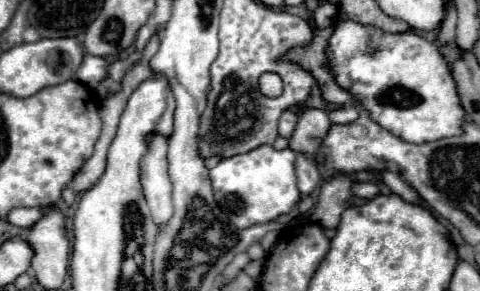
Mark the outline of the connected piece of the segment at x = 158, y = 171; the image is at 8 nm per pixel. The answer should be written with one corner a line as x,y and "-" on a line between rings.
153,136
149,140
149,154
141,162
141,184
145,192
151,218
157,228
163,228
173,216
171,182
167,176
167,138

